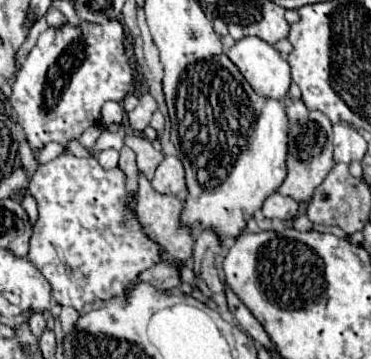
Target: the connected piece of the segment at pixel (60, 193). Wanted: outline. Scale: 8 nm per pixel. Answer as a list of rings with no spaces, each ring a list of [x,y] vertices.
[[[69,154],[67,160],[51,160],[37,166],[29,180],[29,190],[39,208],[39,218],[33,226],[29,260],[49,280],[53,296],[61,306],[73,306],[83,312],[89,304],[109,300],[109,296],[121,296],[143,270],[161,262],[163,248],[143,234],[143,228],[133,212],[135,198],[125,188],[125,172],[121,168],[103,170],[95,156],[75,158]]]

